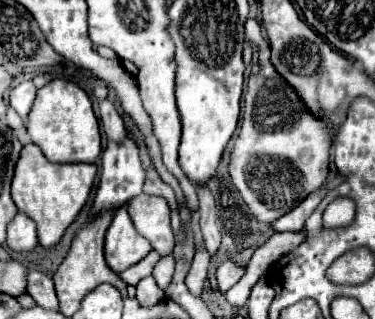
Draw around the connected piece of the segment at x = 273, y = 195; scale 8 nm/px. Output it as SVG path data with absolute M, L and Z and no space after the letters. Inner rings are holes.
M246 20L246 38L258 44L260 72L252 74L246 84L244 118L236 144L230 154L230 178L250 212L264 224L272 224L308 194L324 186L328 178L328 158L332 148L332 126L312 116L296 92L280 78L270 62L270 46L264 42L260 22Z

